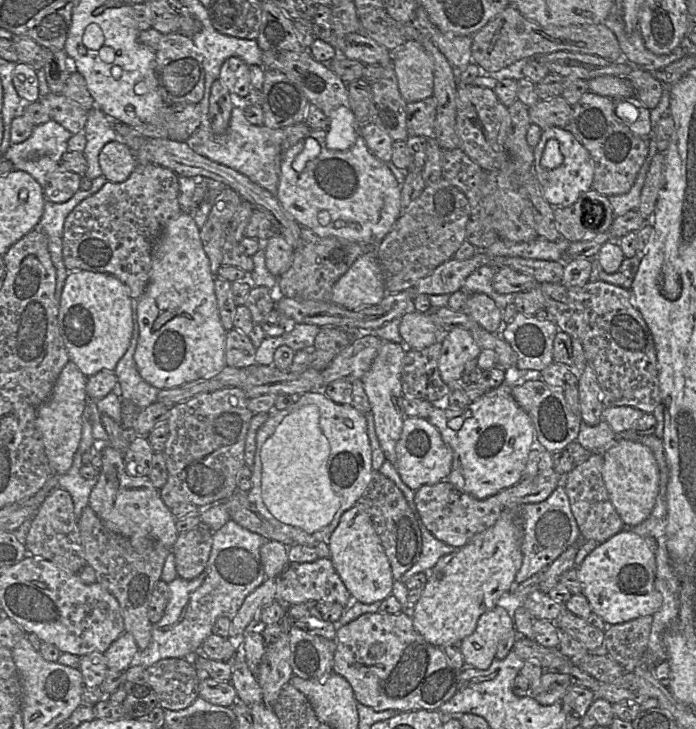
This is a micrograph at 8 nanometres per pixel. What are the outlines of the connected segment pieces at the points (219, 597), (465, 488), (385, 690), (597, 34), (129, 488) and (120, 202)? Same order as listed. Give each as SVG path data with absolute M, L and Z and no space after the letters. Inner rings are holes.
M230 519L224 526L212 534L212 548L204 571L193 580L176 577L167 583L169 600L162 618L152 624L152 637L149 646L138 650L130 665L149 667L164 658L184 658L201 653L203 641L212 634L212 627L219 617L232 619L245 598L266 579L260 558L260 548L268 541L260 534L251 532Z
M517 369L505 371L505 381L486 392L482 397L460 410L436 408L433 406L427 420L434 425L442 440L452 449L453 463L450 475L444 481L450 482L460 491L478 500L486 499L516 485L523 478L529 452L535 443L535 428L530 416L514 400L512 386L522 381Z
M366 613L337 629L333 673L344 677L351 685L357 702L375 711L415 710L437 711L456 693L462 670L453 668L443 648L428 643L413 626L412 617L398 614Z
M510 5L473 35L472 62L487 72L497 72L521 59L557 51L591 54L610 61L623 58L617 37L604 23L541 26Z
M108 445L102 450L102 467L93 487L88 505L110 531L128 539L152 538L172 549L178 537L177 519L163 502L160 491L147 476L130 476L125 469L123 454Z
M137 163L129 178L121 183L107 181L95 194L80 202L67 216L63 232L63 261L68 271L107 273L130 289L132 299L146 290L152 268L152 248L167 223L182 212L179 204L178 175L156 164Z

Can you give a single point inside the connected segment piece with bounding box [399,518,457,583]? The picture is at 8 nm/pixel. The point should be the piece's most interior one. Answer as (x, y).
(432, 550)

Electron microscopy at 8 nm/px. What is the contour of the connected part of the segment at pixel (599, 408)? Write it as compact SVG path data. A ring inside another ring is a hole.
M587 364L578 377L580 418L589 426L595 426L602 420L604 405L601 401L601 389L595 371Z

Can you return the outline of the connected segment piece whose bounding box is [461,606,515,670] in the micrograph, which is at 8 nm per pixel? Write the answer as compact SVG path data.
M496 606L482 614L474 632L461 642L464 663L487 670L496 658L498 643L512 630L513 619L504 608Z

